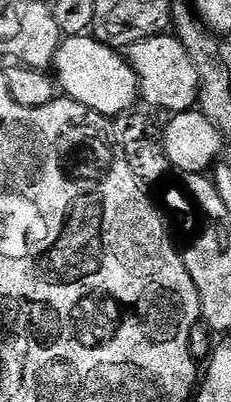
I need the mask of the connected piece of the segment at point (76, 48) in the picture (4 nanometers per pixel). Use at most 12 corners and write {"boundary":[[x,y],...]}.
{"boundary":[[64,38],[54,81],[65,99],[109,120],[140,98],[119,49]]}

